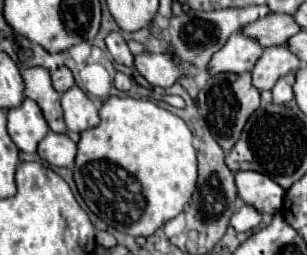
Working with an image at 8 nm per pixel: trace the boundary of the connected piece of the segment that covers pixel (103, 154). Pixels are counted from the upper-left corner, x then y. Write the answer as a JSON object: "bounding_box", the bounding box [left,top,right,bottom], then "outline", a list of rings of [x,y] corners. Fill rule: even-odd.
{"bounding_box":[74,96,198,236],"outline":[[[112,96],[104,102],[100,108],[100,124],[80,134],[74,166],[74,180],[86,206],[108,226],[130,236],[150,236],[178,216],[190,202],[198,180],[196,148],[192,146],[192,132],[186,122],[150,100],[132,96]]]}

